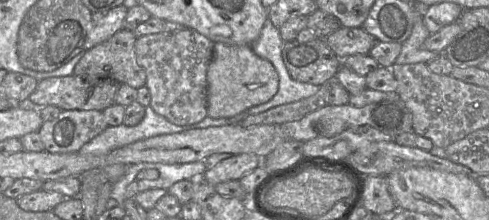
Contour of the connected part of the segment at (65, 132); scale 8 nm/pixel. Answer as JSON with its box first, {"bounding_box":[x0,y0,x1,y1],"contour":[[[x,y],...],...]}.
{"bounding_box":[38,110,107,154],"contour":[[[62,110],[56,119],[43,122],[38,132],[45,147],[44,151],[62,154],[78,152],[84,144],[92,140],[107,127],[107,122],[101,111]]]}

